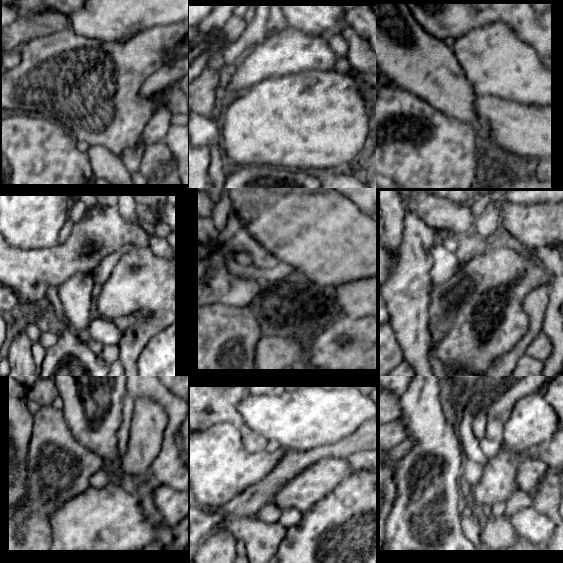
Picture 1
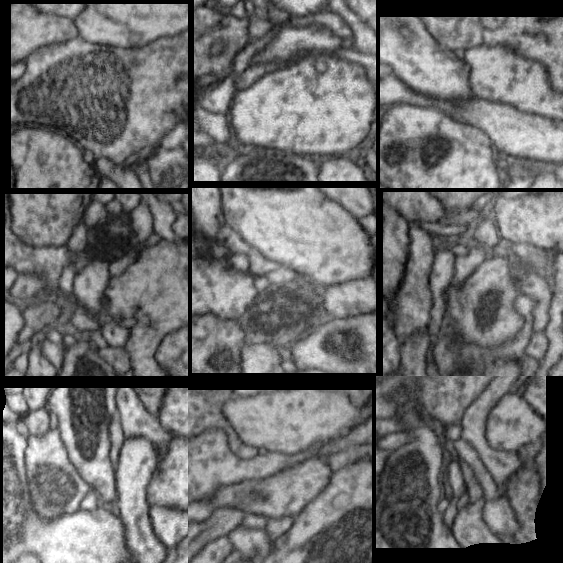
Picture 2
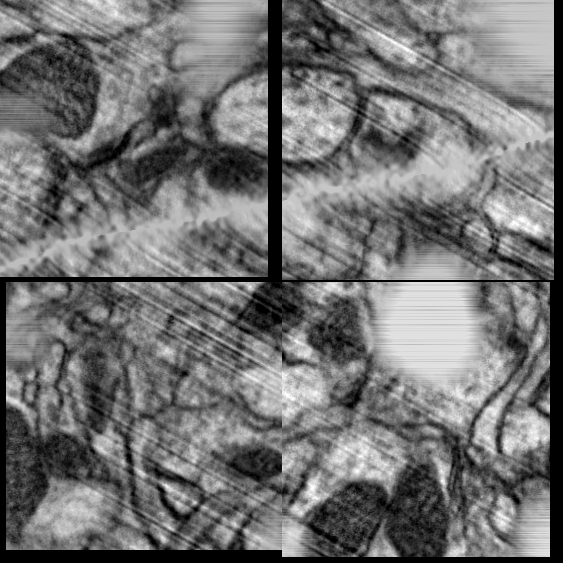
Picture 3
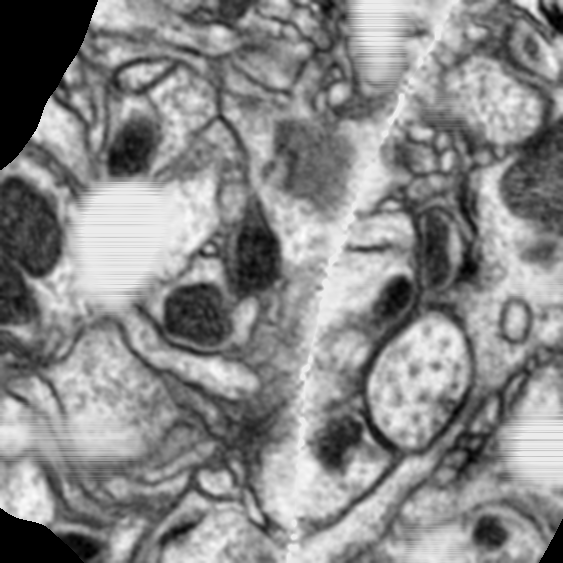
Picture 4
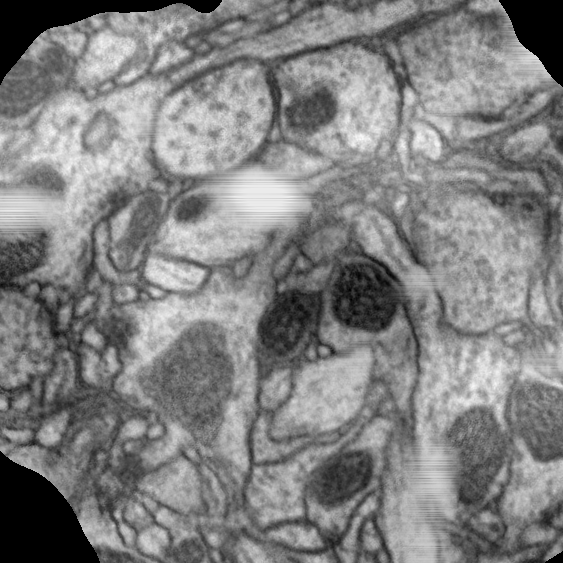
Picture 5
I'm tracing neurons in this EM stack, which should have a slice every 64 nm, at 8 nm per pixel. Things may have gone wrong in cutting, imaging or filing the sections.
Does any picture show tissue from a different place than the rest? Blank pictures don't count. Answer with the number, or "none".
none

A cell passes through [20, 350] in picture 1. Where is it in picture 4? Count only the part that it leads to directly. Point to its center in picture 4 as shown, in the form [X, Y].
[306, 24]

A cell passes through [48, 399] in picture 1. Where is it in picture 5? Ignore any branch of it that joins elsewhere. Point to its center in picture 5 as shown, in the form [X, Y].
[154, 541]

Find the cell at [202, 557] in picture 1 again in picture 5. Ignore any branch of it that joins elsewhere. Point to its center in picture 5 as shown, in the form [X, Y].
[371, 540]

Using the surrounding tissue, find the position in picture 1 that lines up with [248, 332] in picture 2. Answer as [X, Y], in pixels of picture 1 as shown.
[254, 328]

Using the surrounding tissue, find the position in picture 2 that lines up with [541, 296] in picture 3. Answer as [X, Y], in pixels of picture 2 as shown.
[554, 309]

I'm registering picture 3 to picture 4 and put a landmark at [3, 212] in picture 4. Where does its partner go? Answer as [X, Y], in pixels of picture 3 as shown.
[345, 551]

